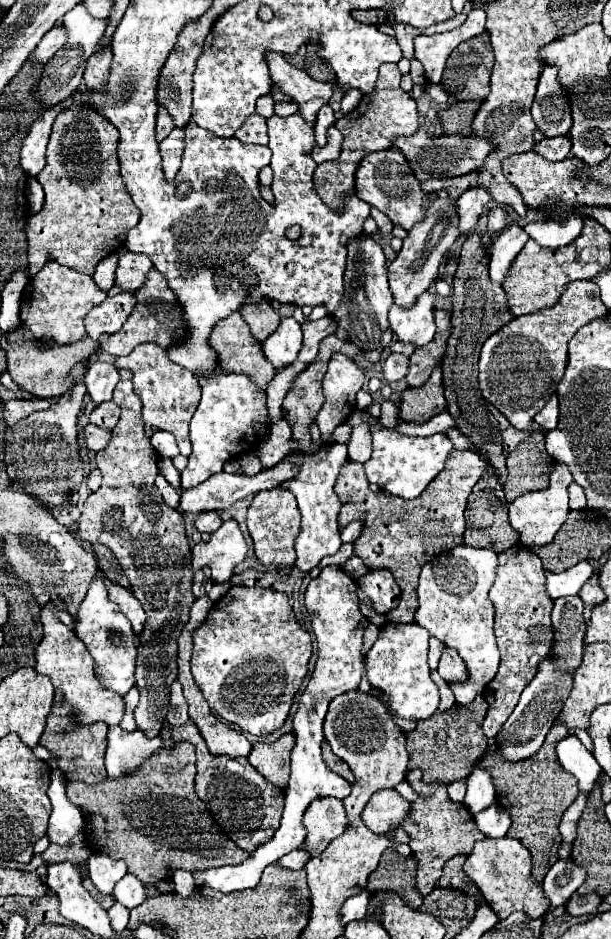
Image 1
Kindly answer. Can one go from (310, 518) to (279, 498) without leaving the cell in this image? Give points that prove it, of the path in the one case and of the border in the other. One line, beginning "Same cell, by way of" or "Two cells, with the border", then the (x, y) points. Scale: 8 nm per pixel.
Two cells, with the border (279, 487), (290, 491), (295, 496), (301, 514), (300, 531), (294, 540), (296, 551), (294, 566)

